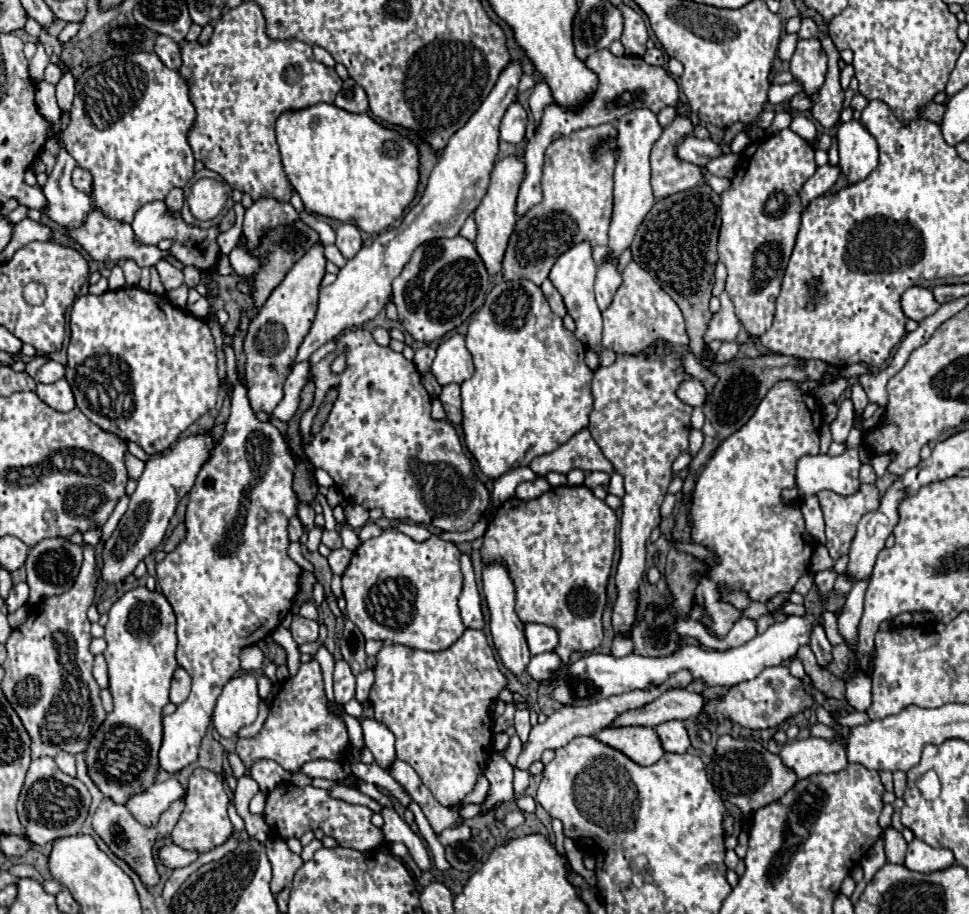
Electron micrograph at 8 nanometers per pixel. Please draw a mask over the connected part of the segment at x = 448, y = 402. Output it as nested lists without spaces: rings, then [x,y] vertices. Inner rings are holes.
[[[450,383],[450,385],[442,387],[440,401],[442,401],[444,409],[446,409],[448,421],[452,421],[454,425],[460,425],[460,423],[462,423],[462,397],[460,397],[460,385]]]

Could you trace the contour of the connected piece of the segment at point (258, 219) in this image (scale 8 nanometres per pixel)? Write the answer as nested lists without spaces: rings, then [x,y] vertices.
[[[260,197],[260,201],[254,201],[250,209],[246,209],[244,215],[244,235],[248,241],[248,247],[256,247],[260,237],[276,227],[286,225],[298,219],[296,209],[286,201],[276,201],[274,197]]]

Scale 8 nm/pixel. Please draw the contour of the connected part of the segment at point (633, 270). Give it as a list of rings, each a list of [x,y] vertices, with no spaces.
[[[634,261],[628,263],[622,271],[622,285],[618,287],[610,307],[602,313],[604,333],[602,345],[614,353],[638,353],[644,351],[654,339],[664,339],[670,345],[688,345],[688,335],[684,329],[684,317],[680,307],[672,297],[656,285],[656,281]]]

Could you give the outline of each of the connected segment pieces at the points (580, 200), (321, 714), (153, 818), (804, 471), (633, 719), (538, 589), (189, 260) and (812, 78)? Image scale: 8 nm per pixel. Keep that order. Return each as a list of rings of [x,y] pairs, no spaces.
[[[586,127],[564,135],[546,149],[542,189],[544,199],[518,219],[510,237],[502,275],[506,279],[530,279],[536,285],[548,277],[556,259],[572,245],[590,241],[608,243],[608,225],[612,221],[612,187],[616,163],[616,127]]]
[[[318,661],[302,663],[296,677],[290,677],[270,703],[270,715],[258,735],[250,739],[238,739],[236,753],[250,775],[250,767],[256,761],[272,759],[288,773],[296,773],[306,761],[314,759],[342,759],[348,749],[348,733],[344,723],[334,717],[326,707],[324,679]]]
[[[172,777],[172,779],[164,781],[164,783],[152,785],[152,787],[150,787],[148,791],[144,791],[144,793],[134,795],[134,797],[128,801],[126,807],[132,811],[132,815],[134,815],[140,823],[144,823],[144,825],[154,825],[154,823],[158,821],[158,815],[160,815],[162,811],[166,811],[168,805],[170,805],[172,801],[176,801],[178,797],[182,797],[182,795],[184,795],[182,783],[180,783],[176,777]]]
[[[852,445],[838,457],[830,455],[806,455],[798,461],[796,483],[800,497],[810,497],[822,489],[830,489],[838,495],[852,495],[860,489],[860,459],[858,445]]]
[[[674,689],[660,695],[656,701],[644,705],[642,709],[622,713],[612,725],[644,725],[656,727],[672,719],[698,719],[702,715],[702,695],[690,693],[686,689]]]
[[[566,485],[566,487],[552,487],[548,493],[544,493],[538,499],[532,499],[532,501],[520,501],[520,499],[512,497],[510,501],[506,501],[504,505],[498,507],[496,515],[492,517],[492,523],[488,525],[488,529],[484,533],[484,543],[480,547],[482,561],[502,561],[510,569],[510,577],[516,587],[516,613],[518,613],[520,621],[522,623],[544,623],[544,625],[554,627],[560,635],[556,653],[562,657],[564,663],[568,663],[572,651],[590,653],[602,643],[602,611],[606,605],[606,585],[608,585],[608,577],[612,571],[612,557],[614,557],[614,547],[616,547],[616,523],[618,523],[616,513],[604,501],[596,499],[594,493],[586,485],[578,485],[578,487]]]
[[[152,201],[152,203],[144,205],[136,213],[136,217],[132,221],[132,229],[138,237],[138,241],[144,245],[156,245],[162,239],[170,239],[172,241],[170,253],[186,267],[196,267],[198,271],[214,271],[218,265],[218,257],[220,257],[220,245],[218,245],[220,229],[218,229],[218,225],[208,227],[208,229],[188,225],[180,213],[168,213],[168,205],[164,205],[164,201]]]
[[[816,37],[812,39],[800,39],[796,45],[796,51],[790,59],[790,73],[798,83],[802,83],[804,91],[794,95],[790,105],[798,111],[808,111],[812,107],[810,95],[816,93],[826,77],[826,53]]]

